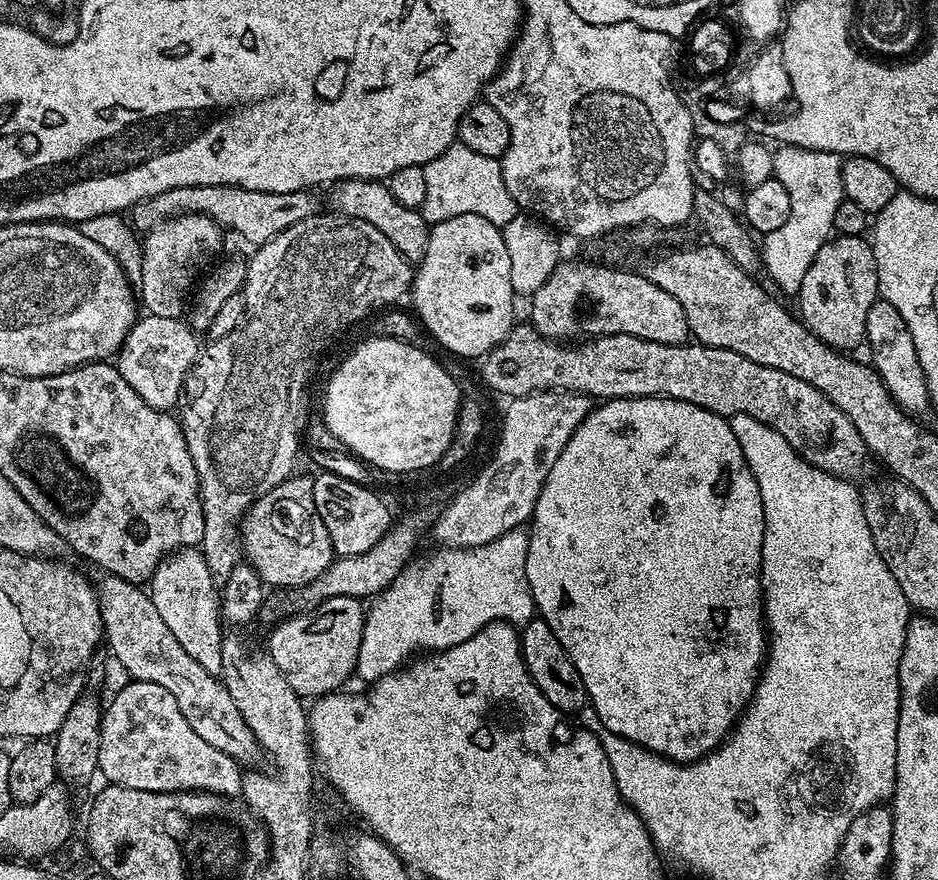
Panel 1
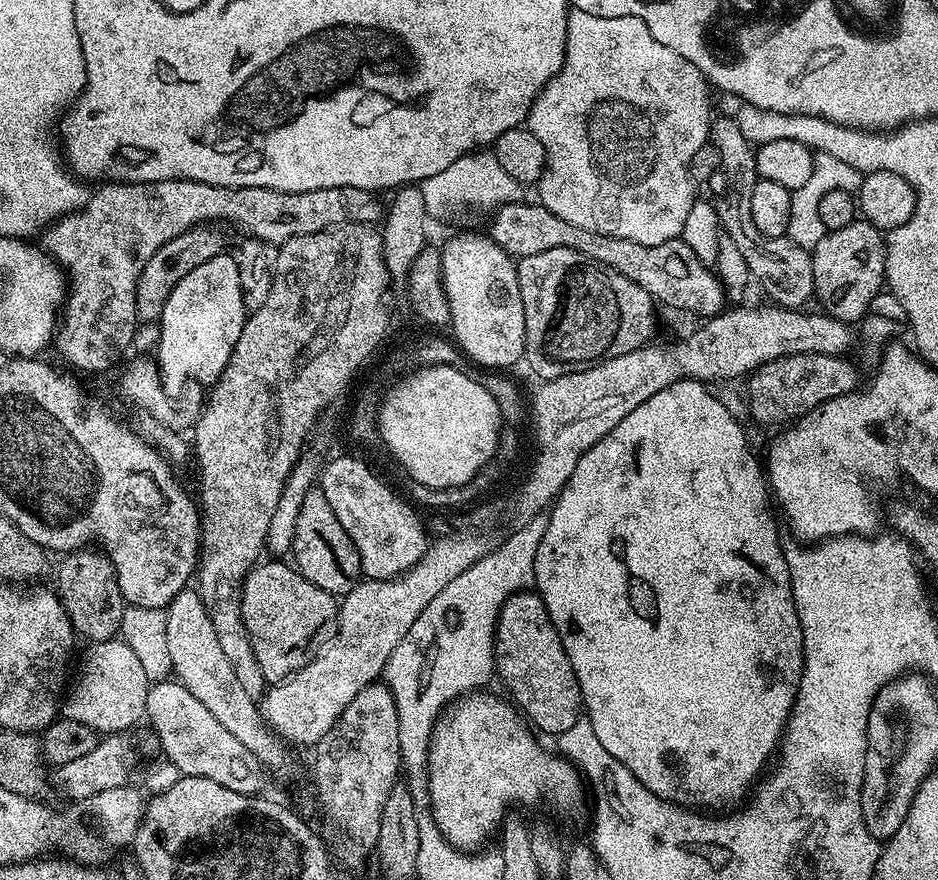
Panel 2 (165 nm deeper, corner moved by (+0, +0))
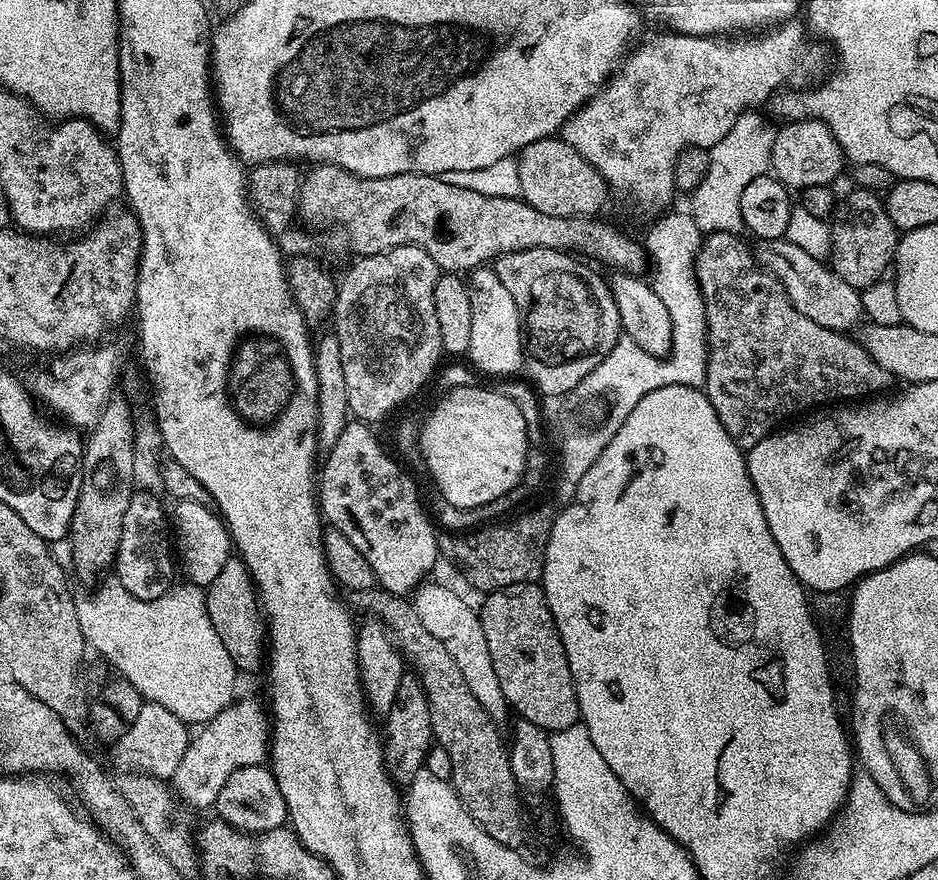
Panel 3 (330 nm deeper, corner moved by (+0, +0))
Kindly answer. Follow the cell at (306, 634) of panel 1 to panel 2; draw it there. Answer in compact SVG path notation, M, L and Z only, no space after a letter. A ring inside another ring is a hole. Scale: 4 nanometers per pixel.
M268 558L257 563L256 567L249 570L248 576L245 577L240 586L242 622L246 628L246 634L250 638L254 658L258 660L258 666L269 685L279 684L281 680L285 680L287 676L297 672L306 663L310 656L310 649L317 643L316 635L327 624L329 627L338 615L337 597L331 596L326 590L322 590L318 586L314 586L314 582L301 576L291 563L283 563L286 562L280 558Z

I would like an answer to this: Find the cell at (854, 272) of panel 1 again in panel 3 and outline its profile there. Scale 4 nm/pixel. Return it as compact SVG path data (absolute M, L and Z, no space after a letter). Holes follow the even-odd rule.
M859 187L853 191L837 203L830 217L830 267L842 282L850 282L850 286L863 290L885 279L887 272L884 271L893 267L898 229L890 222L890 214L886 214L884 201L877 193Z

